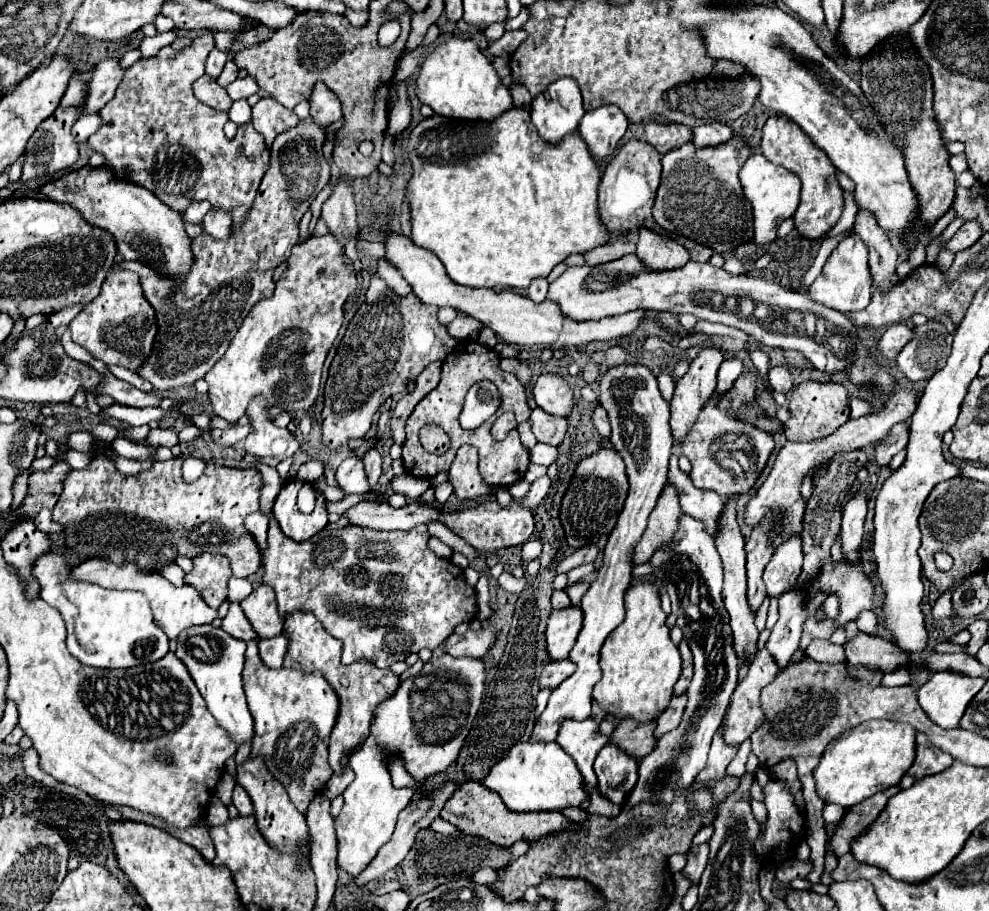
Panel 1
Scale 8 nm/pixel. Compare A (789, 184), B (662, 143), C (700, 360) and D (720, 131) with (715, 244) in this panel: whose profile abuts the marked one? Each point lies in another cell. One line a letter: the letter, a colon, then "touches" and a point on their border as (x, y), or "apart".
A: touches (745, 196)
B: touches (675, 147)
C: apart
D: touches (710, 146)

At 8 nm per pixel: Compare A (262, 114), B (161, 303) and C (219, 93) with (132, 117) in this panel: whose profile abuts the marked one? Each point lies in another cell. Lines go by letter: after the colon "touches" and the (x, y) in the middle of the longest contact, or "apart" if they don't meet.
A: touches (260, 135)
B: touches (258, 187)
C: touches (204, 102)

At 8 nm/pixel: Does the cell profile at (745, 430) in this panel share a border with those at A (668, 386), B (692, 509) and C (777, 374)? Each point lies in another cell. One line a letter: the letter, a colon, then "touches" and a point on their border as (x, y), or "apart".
A: apart
B: touches (706, 489)
C: apart

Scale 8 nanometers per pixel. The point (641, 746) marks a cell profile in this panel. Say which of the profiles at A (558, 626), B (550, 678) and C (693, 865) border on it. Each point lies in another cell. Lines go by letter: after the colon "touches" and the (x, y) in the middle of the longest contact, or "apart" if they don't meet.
A: apart
B: apart
C: apart

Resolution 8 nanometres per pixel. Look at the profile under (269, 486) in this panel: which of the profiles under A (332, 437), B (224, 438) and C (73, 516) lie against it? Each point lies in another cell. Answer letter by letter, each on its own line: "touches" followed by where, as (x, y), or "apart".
A: apart
B: apart
C: touches (261, 485)

